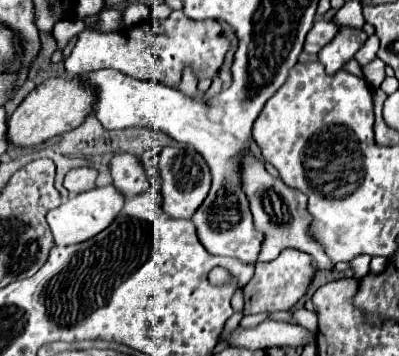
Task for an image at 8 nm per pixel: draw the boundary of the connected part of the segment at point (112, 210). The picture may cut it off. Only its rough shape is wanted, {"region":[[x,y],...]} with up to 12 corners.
{"region":[[114,185],[70,197],[46,215],[56,245],[74,245],[114,221]]}

